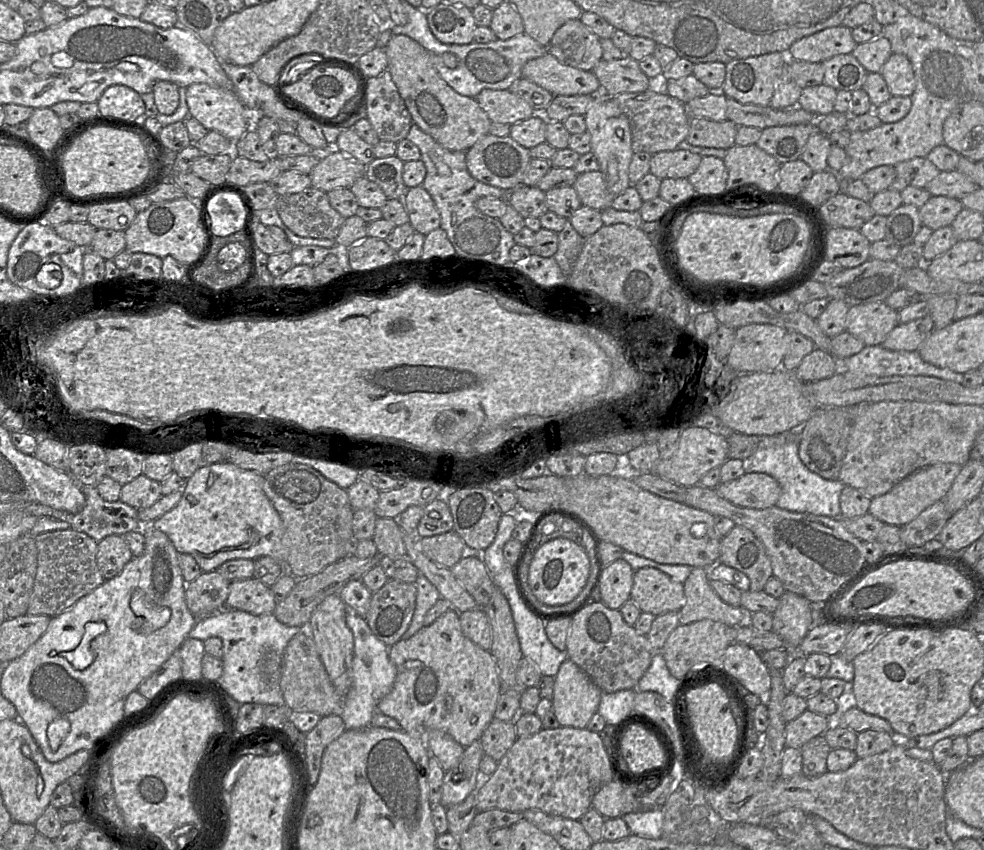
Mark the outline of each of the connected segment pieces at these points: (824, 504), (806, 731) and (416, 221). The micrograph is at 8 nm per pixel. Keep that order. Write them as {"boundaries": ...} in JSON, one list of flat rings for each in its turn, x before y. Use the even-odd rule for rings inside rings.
{"boundaries":[[[793,434,761,437,758,448,745,462,746,472,766,473,778,481,781,495,776,506,779,508,797,513,841,518,840,495,846,485,838,479,824,479,810,471,799,458,798,441,794,439]],[[808,709,785,726,785,746,800,749,816,736,821,736,831,726,831,719]],[[422,186,408,188,402,200,415,232,427,235,440,227,440,214,433,199]]]}

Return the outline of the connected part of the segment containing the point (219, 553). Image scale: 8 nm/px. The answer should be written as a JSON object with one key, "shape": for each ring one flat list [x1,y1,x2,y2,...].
{"shape":[[229,462,198,468,186,480,178,504,152,525,165,533,180,554,191,555,202,572,212,572,229,560,269,556,287,571,288,549,282,545,284,526,263,491,264,475]]}

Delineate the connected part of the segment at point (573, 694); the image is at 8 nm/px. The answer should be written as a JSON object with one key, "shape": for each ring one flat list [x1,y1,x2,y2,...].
{"shape":[[572,660,564,661,555,676,552,710,561,727,585,729,598,711,602,690]]}

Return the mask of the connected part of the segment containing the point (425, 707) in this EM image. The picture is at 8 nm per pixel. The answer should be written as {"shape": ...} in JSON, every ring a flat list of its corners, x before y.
{"shape":[[449,609,431,625,423,626,412,637,401,639,389,647,389,658,396,667,397,676,391,692,379,701,377,711,395,719,403,731,422,733,440,730,464,748,481,738,494,719,503,689,494,657,490,651,482,649,464,635,457,610]]}

